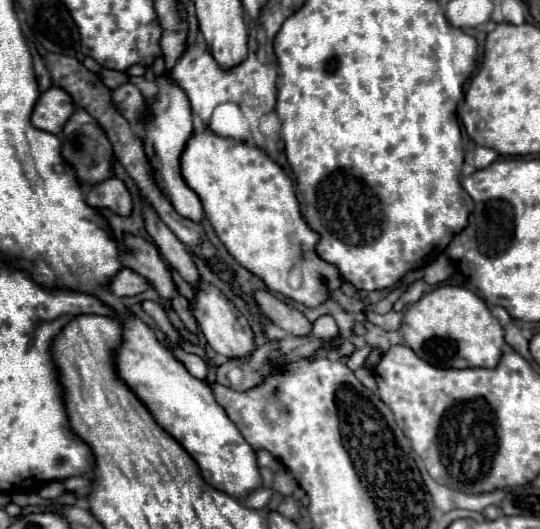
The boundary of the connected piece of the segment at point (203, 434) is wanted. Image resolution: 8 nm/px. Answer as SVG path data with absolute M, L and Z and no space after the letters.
M138 317L124 319L124 341L116 351L116 367L126 385L150 409L154 419L194 457L202 477L212 487L226 491L236 499L244 499L244 495L262 487L254 449L240 435L226 411L216 403L208 383L192 377Z

